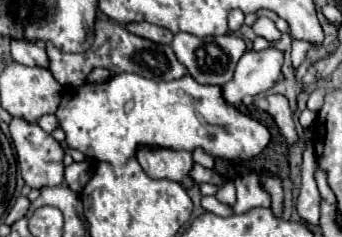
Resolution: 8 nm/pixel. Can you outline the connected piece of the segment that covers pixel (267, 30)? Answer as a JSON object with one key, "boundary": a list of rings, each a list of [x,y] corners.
{"boundary":[[[257,18],[257,22],[253,24],[253,32],[255,32],[257,36],[267,38],[269,42],[281,38],[281,34],[273,34],[273,22],[267,20],[267,18]]]}

